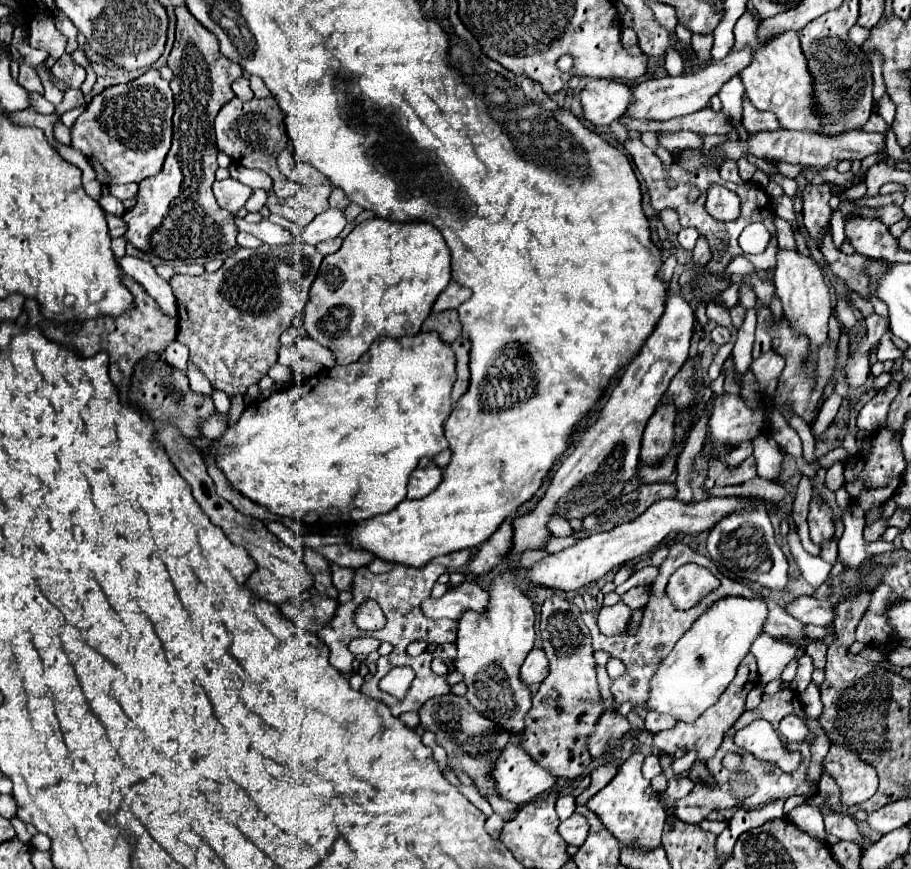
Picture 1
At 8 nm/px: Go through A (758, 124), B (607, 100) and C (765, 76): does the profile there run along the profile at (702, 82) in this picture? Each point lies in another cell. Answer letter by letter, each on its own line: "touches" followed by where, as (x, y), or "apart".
A: apart
B: touches (629, 102)
C: touches (752, 56)

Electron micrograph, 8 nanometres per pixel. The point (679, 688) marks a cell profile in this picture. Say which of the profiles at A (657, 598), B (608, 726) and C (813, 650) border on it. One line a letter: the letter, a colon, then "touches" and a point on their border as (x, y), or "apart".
A: touches (686, 631)
B: apart
C: apart

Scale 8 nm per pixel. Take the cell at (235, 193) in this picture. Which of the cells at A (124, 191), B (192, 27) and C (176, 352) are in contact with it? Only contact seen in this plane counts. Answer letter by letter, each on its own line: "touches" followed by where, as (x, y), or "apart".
A: apart
B: touches (218, 203)
C: apart

